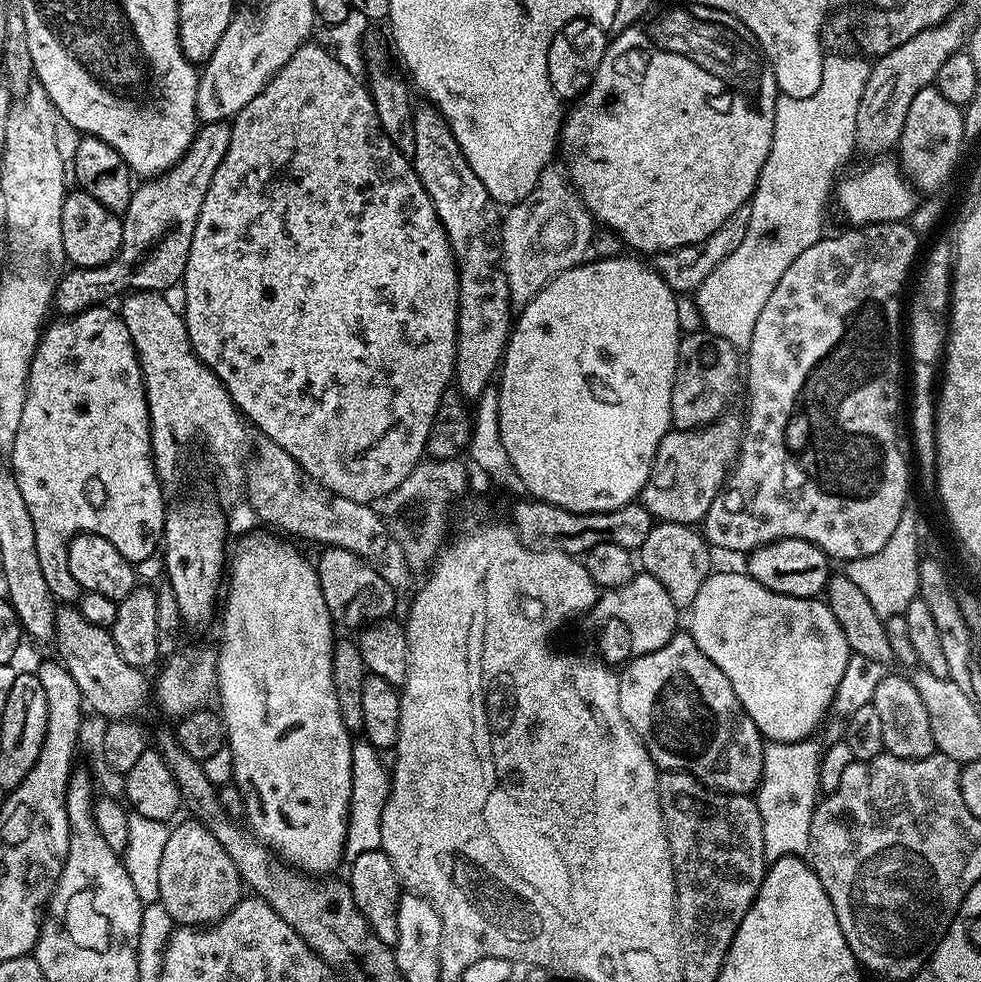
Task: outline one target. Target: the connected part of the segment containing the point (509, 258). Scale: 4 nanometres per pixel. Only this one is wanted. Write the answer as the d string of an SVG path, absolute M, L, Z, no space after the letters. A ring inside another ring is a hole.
M559 163L549 164L542 170L534 190L502 216L502 258L512 304L529 304L558 274L585 263L593 231L592 216L572 187L567 171Z

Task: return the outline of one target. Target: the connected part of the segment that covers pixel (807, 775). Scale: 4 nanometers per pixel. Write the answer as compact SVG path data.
M815 739L799 740L793 744L764 745L764 765L760 786L754 793L758 810L762 814L762 838L764 839L764 859L771 862L787 856L803 857L807 853L810 842L810 822L818 803L820 790L820 757L821 745L815 744Z

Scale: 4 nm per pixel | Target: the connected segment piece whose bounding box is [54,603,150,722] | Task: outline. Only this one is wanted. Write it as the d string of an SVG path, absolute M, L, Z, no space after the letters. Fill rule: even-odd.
M61 603L56 609L56 634L54 645L60 650L59 659L64 667L70 670L74 682L78 682L78 690L82 694L85 705L93 713L102 715L109 722L139 717L144 708L144 699L150 696L150 680L147 680L145 669L130 666L122 654L118 654L118 646L114 646L111 631L94 626L94 622L86 622L82 618L79 607Z

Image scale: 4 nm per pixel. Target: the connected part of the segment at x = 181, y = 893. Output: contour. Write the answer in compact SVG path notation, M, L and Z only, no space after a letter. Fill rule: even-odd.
M188 818L185 824L171 829L166 847L163 849L162 862L159 863L158 904L159 907L164 907L164 912L170 919L177 920L177 925L207 926L218 923L222 918L226 918L226 914L230 914L230 910L234 910L234 906L238 906L242 898L240 888L242 889L242 881L234 862L230 862L230 854L222 850L218 838L214 838L210 830L200 825L199 820Z

